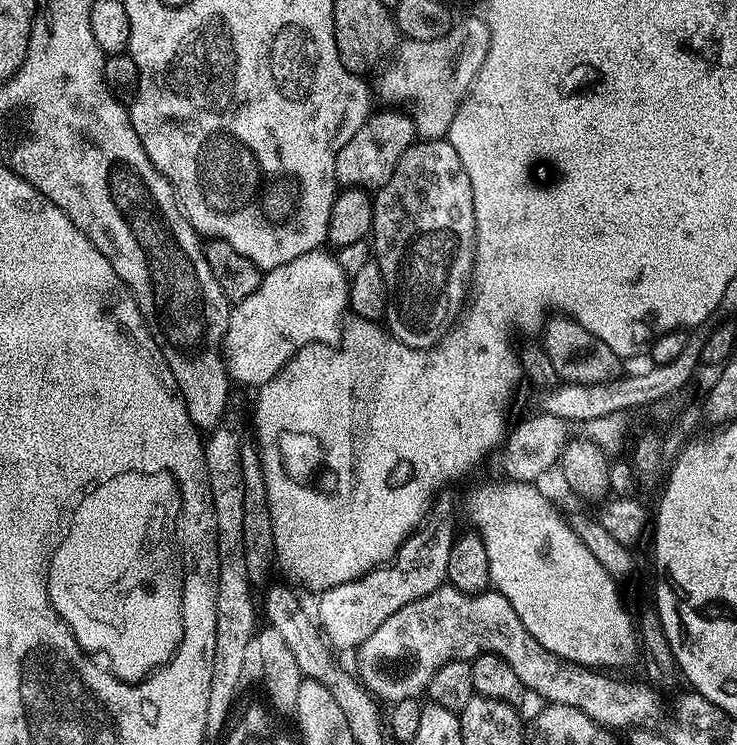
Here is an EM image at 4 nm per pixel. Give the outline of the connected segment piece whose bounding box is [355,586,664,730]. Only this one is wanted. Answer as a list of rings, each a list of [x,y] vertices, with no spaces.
[[[441,586],[425,597],[402,606],[370,634],[355,653],[360,667],[359,679],[365,688],[381,701],[395,702],[423,697],[430,678],[451,660],[472,661],[483,652],[498,654],[510,666],[529,693],[537,692],[548,704],[561,704],[582,710],[601,728],[655,729],[664,716],[656,697],[657,689],[647,683],[626,684],[611,680],[611,675],[572,664],[556,656],[514,614],[514,606],[502,593],[489,590],[479,596],[467,596],[451,586]]]

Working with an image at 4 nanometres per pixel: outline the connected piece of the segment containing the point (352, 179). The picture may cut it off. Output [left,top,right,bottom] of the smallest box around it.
[336,112,417,190]

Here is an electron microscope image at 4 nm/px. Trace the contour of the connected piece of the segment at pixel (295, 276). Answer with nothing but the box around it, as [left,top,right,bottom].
[224,250,350,386]

